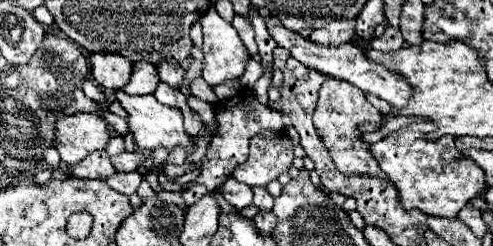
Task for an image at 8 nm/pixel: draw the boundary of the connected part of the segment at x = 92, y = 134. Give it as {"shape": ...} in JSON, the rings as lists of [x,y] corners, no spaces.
{"shape":[[[74,114],[56,122],[56,150],[64,164],[78,164],[88,154],[104,150],[110,140],[108,124],[96,114]]]}

